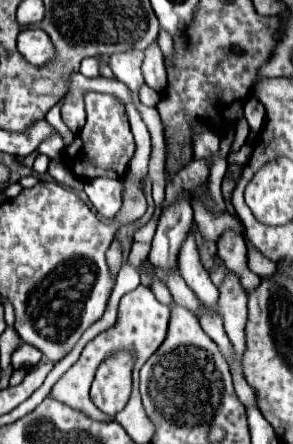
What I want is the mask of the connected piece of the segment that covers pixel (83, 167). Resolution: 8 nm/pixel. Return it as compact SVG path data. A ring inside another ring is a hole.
M88 92L84 100L86 100L86 112L88 112L86 126L78 132L74 142L64 148L62 162L78 178L120 180L126 174L128 164L136 150L130 124L128 124L128 116L126 116L126 108L116 96L110 96L110 94Z

